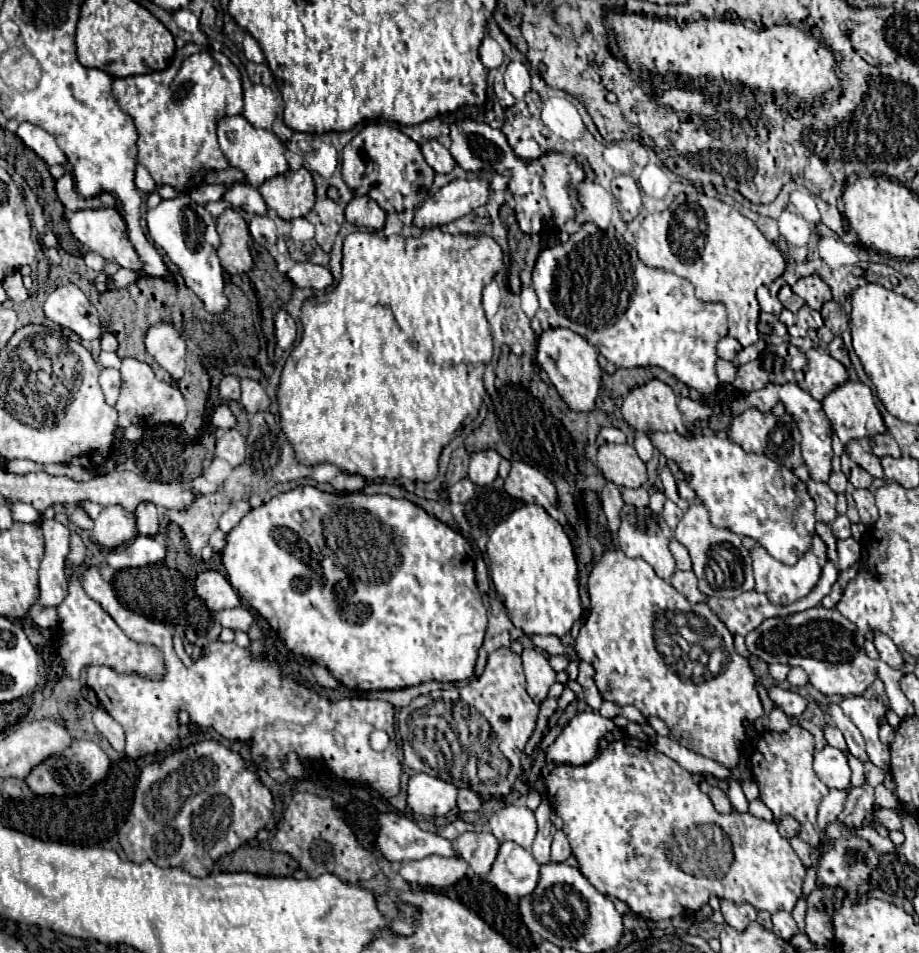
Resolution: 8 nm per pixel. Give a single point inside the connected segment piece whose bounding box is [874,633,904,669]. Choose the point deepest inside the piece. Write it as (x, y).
(888, 651)

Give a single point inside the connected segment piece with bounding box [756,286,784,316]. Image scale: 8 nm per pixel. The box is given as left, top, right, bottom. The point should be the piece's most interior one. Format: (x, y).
(767, 303)

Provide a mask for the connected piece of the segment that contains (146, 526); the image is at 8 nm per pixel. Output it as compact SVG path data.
M140 503L134 511L136 527L140 535L156 535L158 533L158 511L152 503Z

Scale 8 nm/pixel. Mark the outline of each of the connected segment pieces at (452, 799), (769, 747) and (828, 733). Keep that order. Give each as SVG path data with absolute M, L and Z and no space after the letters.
M416 773L408 781L408 807L424 817L444 817L456 807L458 787L426 773Z
M792 725L784 733L764 733L758 749L750 757L752 773L760 789L760 801L774 813L774 823L780 823L784 815L794 817L800 823L800 835L806 843L818 845L820 829L816 825L816 811L826 793L830 791L814 773L812 769L812 753L814 753L814 739L812 735L800 727Z
M827 725L825 726L823 732L825 739L829 745L836 747L840 750L847 749L844 736L839 729Z

